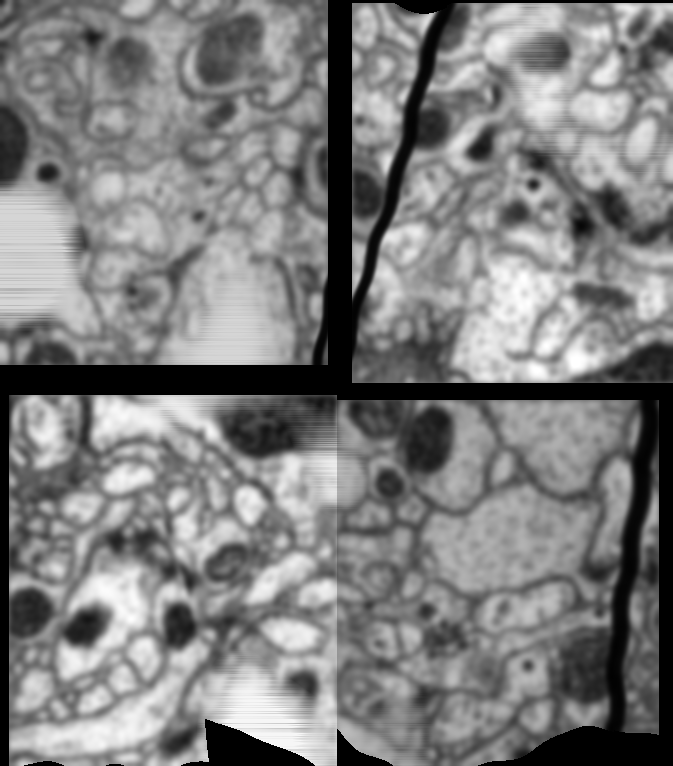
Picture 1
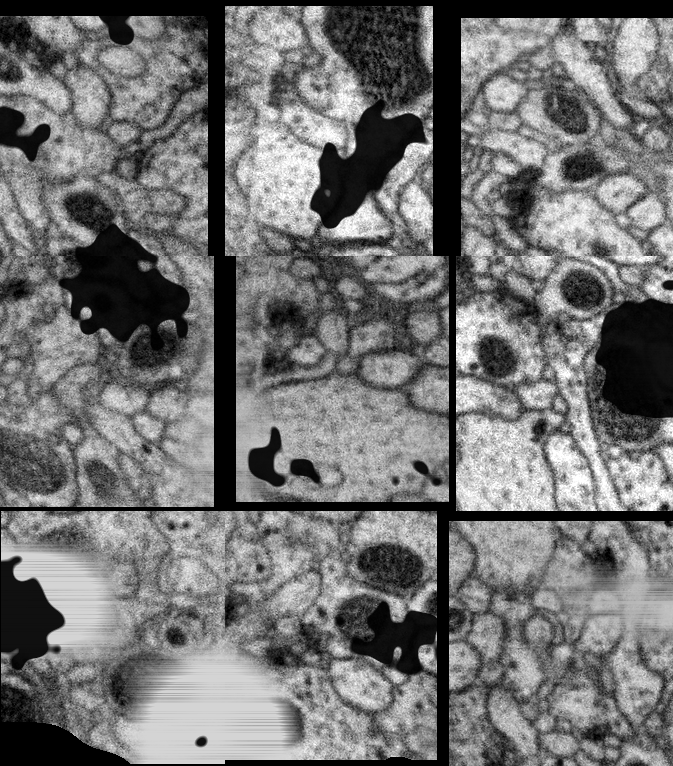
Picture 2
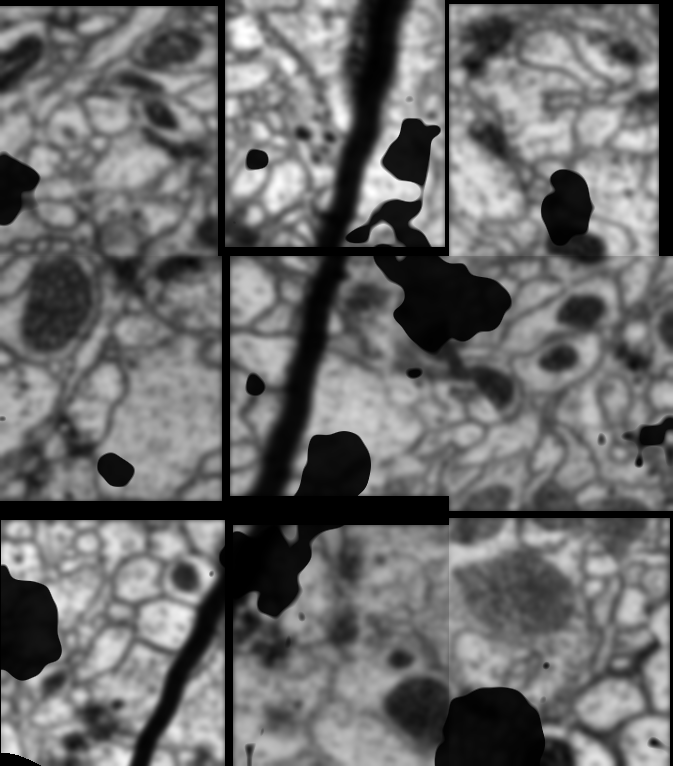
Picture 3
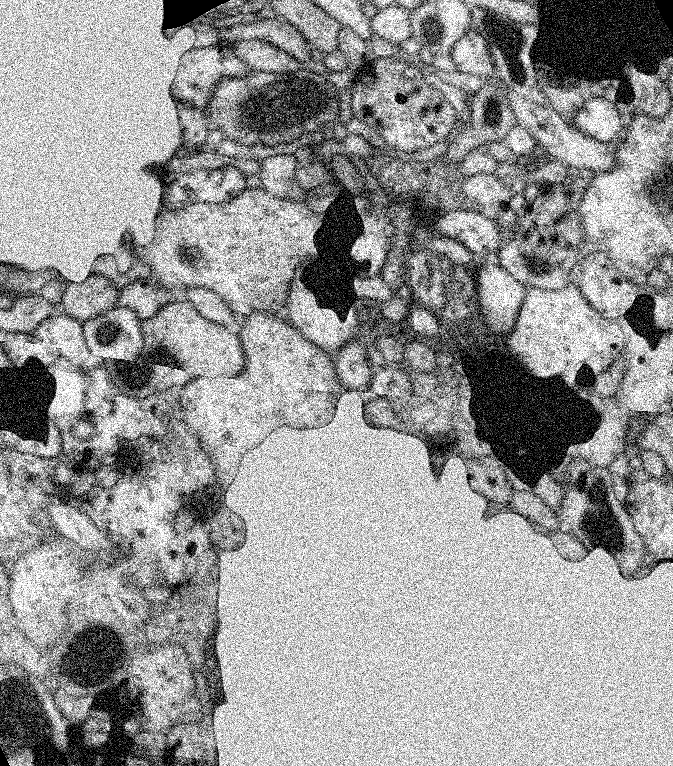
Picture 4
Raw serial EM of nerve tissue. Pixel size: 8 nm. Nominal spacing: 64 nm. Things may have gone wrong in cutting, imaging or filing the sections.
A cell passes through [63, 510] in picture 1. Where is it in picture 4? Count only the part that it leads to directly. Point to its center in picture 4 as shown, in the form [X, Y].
[485, 188]

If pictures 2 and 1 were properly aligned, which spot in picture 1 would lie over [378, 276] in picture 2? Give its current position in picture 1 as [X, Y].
[32, 404]

